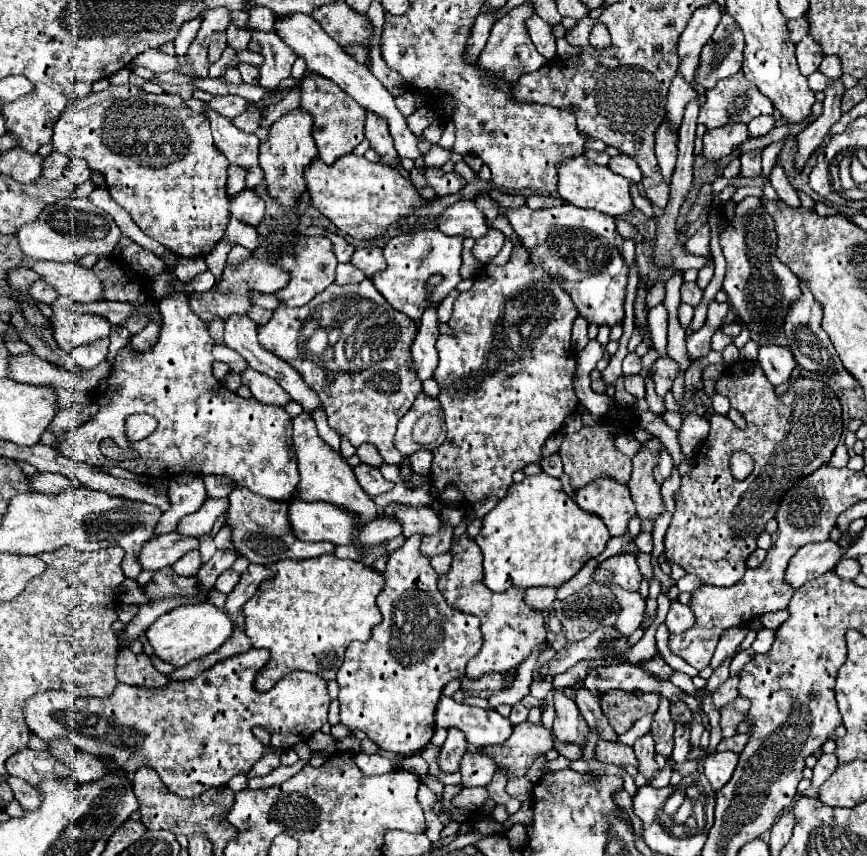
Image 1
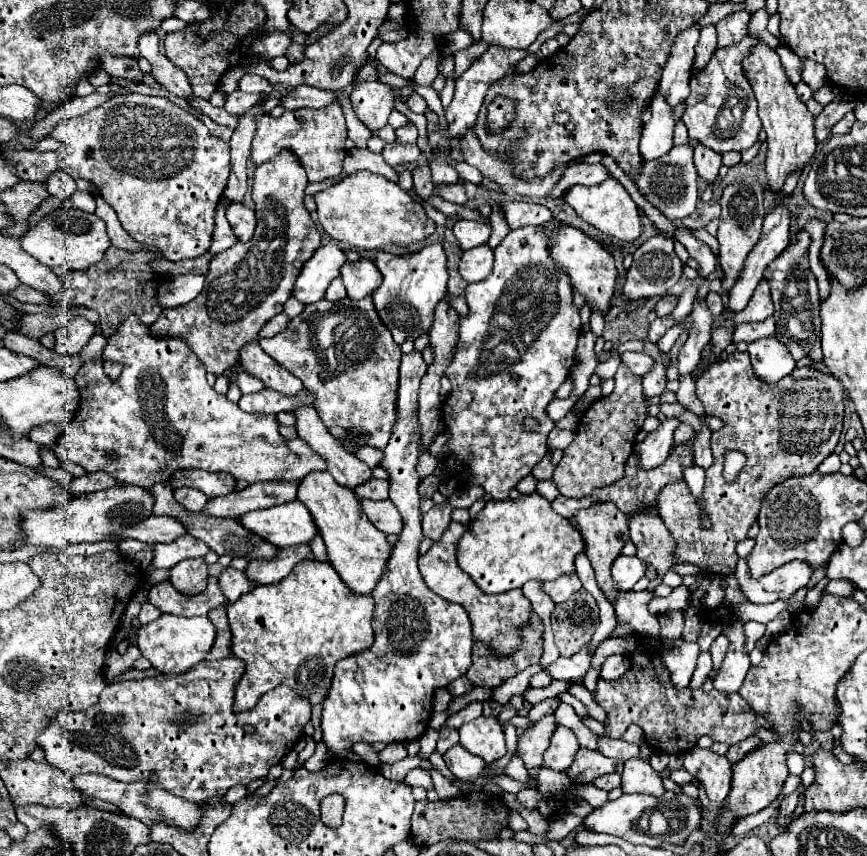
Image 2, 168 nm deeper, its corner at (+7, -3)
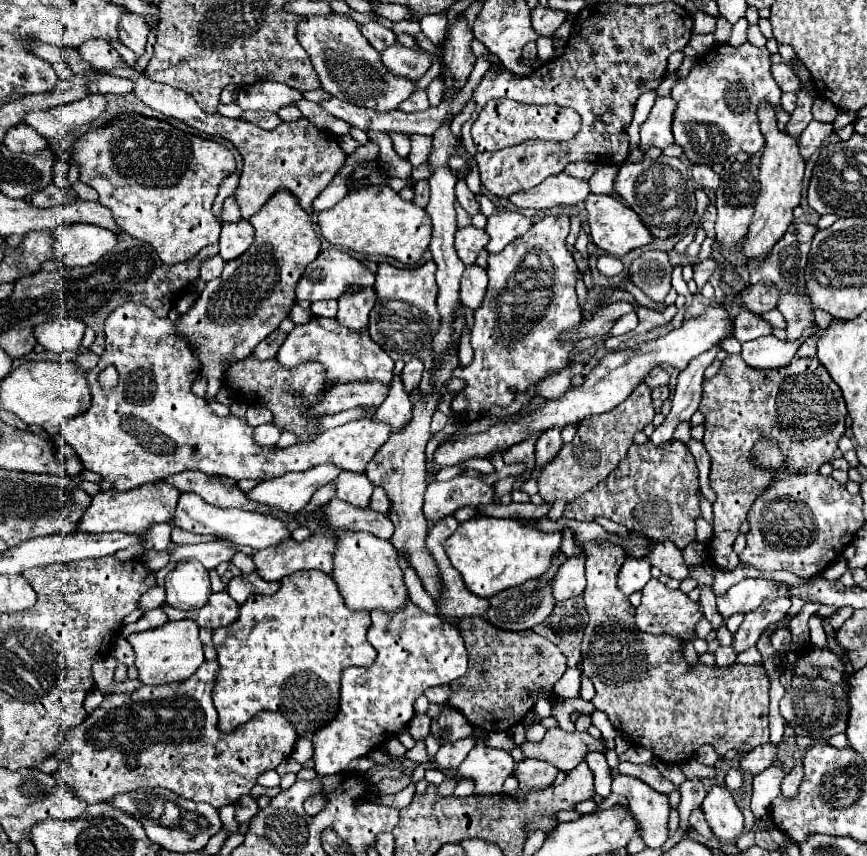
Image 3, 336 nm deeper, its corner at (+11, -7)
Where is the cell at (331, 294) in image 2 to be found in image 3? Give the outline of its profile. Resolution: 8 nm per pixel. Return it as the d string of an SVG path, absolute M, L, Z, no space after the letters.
M321 300L311 304L311 312L321 318L333 318L337 314L337 302L335 300Z

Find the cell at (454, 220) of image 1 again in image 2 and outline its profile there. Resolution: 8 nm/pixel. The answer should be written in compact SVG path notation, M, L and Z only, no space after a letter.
M457 220L453 224L453 234L459 240L463 250L481 246L489 240L491 226L485 222L473 222L473 220Z

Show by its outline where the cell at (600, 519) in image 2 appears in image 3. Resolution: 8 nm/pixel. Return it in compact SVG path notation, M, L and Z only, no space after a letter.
M587 542L587 588L585 608L589 614L589 622L583 632L581 646L581 666L583 674L595 686L593 704L597 710L603 710L615 730L629 736L635 744L649 748L661 762L679 764L689 760L697 748L709 744L715 748L717 756L725 756L727 750L751 752L753 748L769 742L769 680L761 664L743 666L733 664L731 668L713 668L697 662L695 666L687 664L683 658L683 644L673 636L651 636L641 632L635 626L635 606L629 598L617 588L617 574L625 562L623 548L619 544L609 542Z

